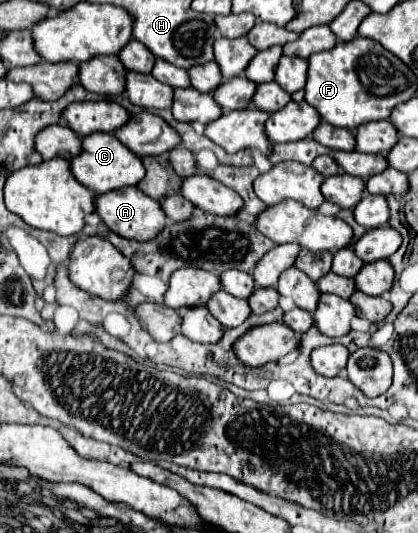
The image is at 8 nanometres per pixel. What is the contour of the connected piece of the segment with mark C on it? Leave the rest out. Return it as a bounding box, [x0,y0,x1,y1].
[69,131,145,193]

